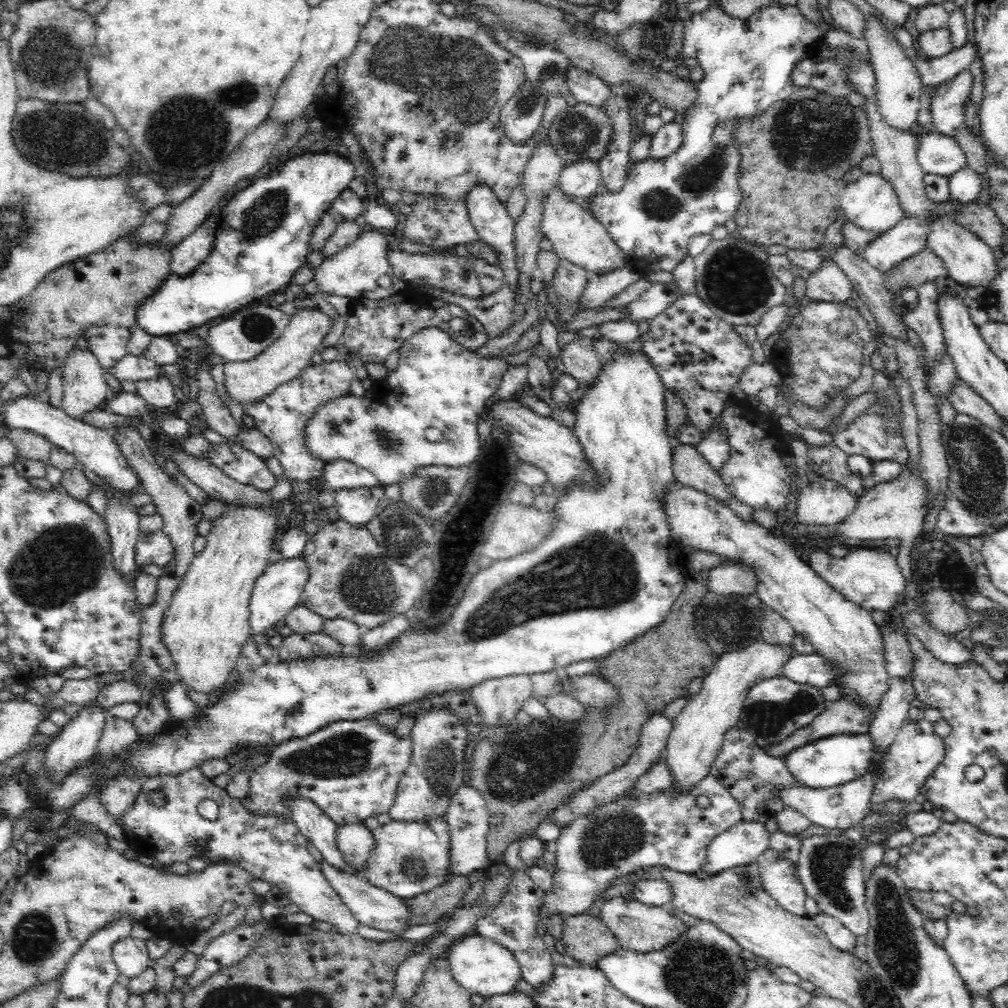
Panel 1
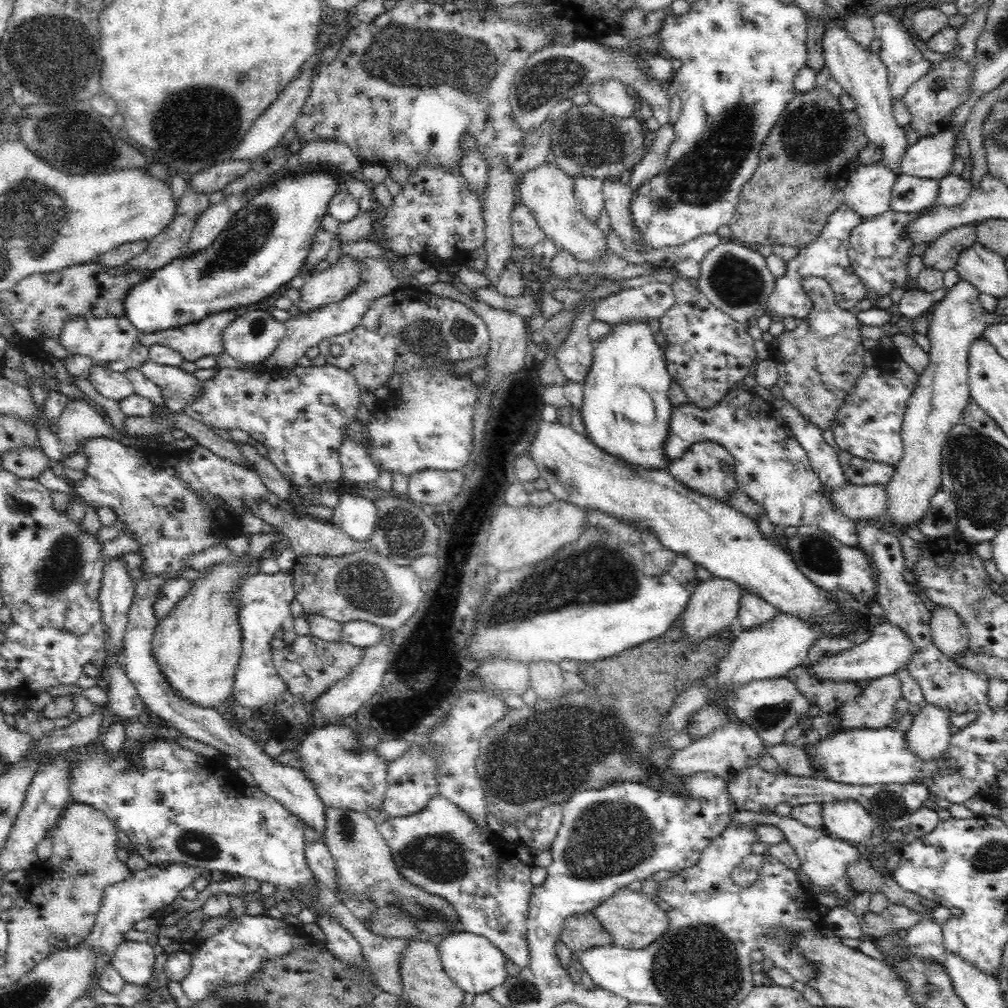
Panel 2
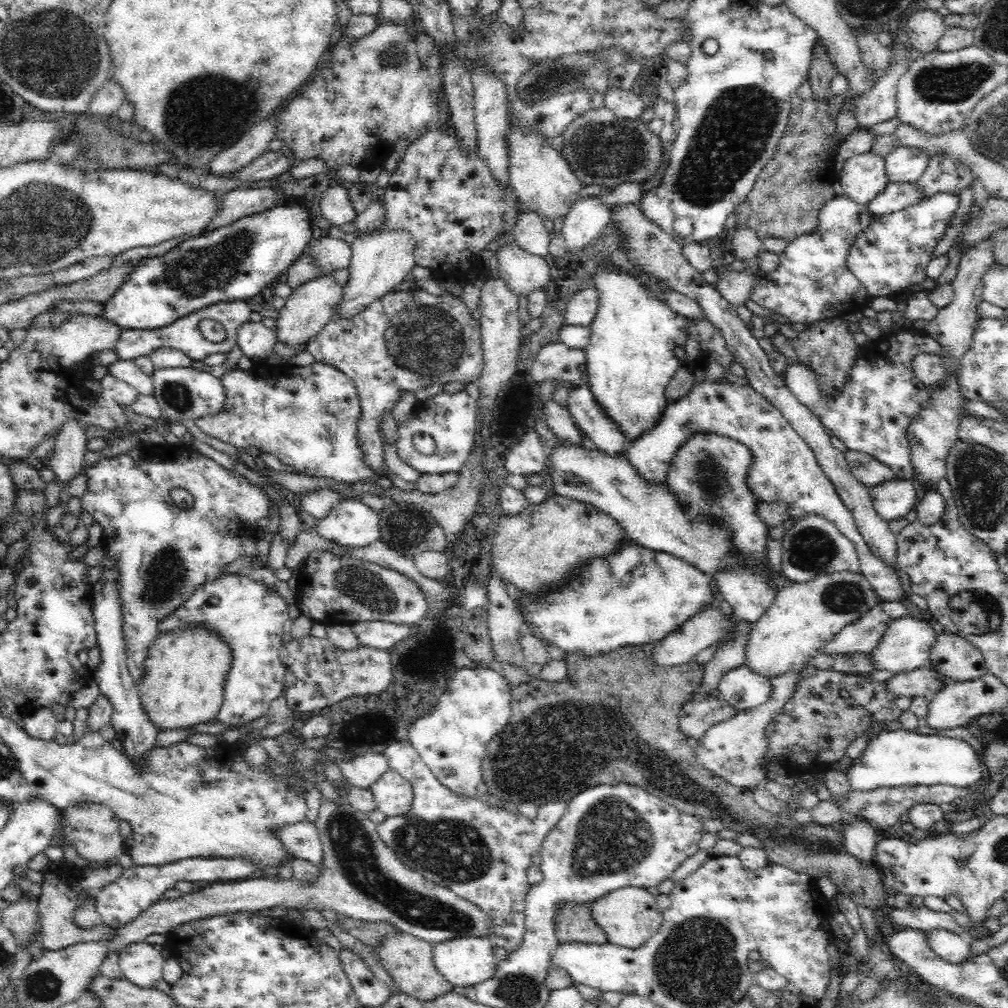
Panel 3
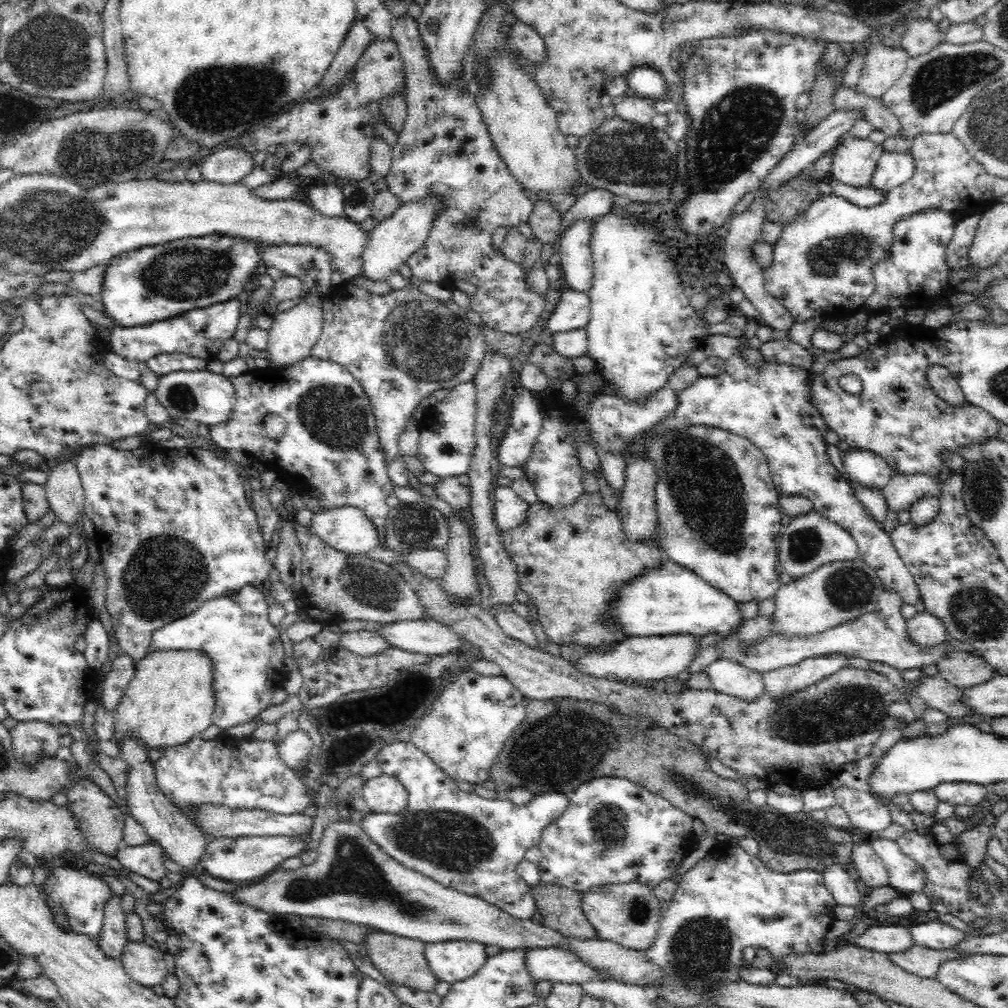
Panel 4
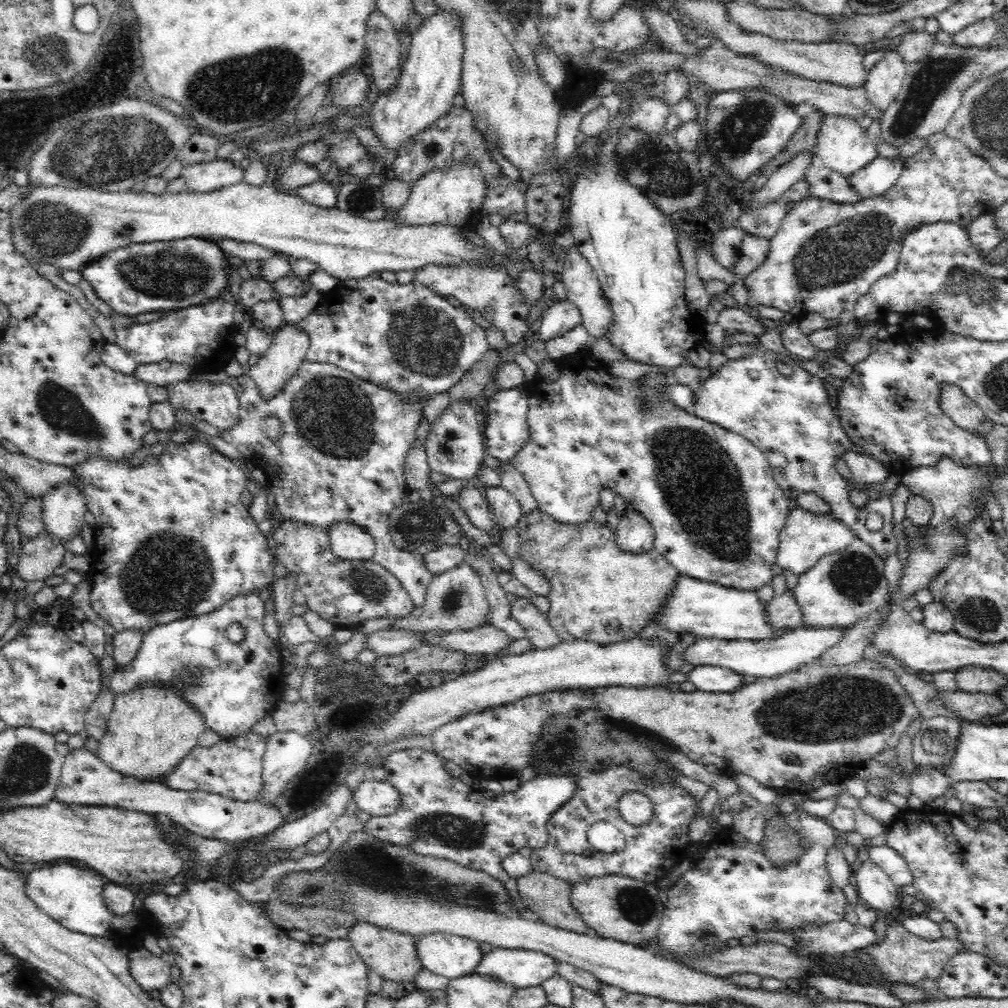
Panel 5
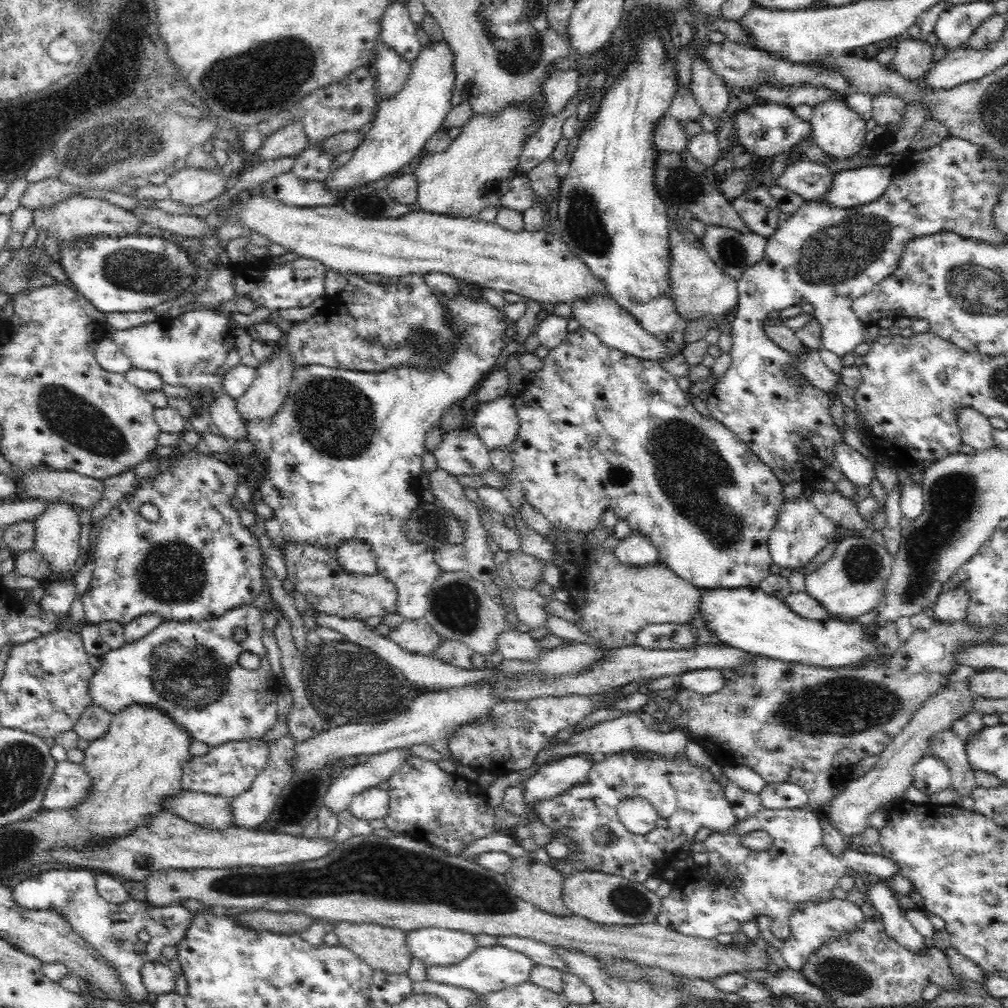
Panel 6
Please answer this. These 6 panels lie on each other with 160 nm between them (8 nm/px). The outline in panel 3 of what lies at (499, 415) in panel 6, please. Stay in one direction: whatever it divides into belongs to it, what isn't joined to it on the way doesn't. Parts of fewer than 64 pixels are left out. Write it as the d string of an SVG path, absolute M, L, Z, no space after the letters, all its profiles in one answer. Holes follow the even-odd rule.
M534 428L527 430L510 452L505 454L506 470L510 474L529 476L541 475L547 456L540 436Z

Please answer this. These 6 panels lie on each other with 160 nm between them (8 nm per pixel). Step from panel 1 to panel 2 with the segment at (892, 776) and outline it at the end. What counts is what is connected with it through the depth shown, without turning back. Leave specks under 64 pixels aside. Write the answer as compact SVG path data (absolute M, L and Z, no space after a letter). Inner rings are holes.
M924 703L922 710L913 715L910 728L904 732L910 749L922 759L931 759L946 750L951 735L955 733L950 720L952 714L954 709Z

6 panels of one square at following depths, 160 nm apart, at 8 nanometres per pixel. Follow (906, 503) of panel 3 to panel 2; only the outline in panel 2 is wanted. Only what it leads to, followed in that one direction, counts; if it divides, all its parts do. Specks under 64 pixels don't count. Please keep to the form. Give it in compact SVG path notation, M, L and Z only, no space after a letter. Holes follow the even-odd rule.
M872 484L870 486L848 486L842 490L830 490L825 486L828 497L838 505L844 515L854 522L856 519L875 520L888 514L890 495L886 487Z

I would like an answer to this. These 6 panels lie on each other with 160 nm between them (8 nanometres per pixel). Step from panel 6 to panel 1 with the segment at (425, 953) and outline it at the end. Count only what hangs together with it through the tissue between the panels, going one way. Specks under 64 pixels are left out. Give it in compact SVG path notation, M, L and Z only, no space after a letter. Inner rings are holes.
M466 934L458 938L450 945L447 952L448 956L445 960L448 962L454 980L471 995L489 997L508 994L514 991L516 984L522 978L520 967L512 953L504 949L501 944L477 934Z

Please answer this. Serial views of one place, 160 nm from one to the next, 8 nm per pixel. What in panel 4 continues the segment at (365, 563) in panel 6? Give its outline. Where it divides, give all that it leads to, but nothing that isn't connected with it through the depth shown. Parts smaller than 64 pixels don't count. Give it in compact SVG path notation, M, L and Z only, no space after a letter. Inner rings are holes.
M351 506L314 513L310 527L322 541L347 555L368 554L379 545L374 525Z

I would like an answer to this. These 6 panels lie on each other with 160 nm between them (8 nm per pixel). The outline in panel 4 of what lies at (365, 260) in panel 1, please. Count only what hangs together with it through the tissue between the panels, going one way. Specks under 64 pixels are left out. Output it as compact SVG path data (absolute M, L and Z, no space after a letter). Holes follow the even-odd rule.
M308 293L304 300L284 312L278 312L273 318L273 323L268 331L269 340L266 348L268 367L266 370L284 371L311 356L312 348L316 345L322 332L322 298L324 298L324 294L314 296Z

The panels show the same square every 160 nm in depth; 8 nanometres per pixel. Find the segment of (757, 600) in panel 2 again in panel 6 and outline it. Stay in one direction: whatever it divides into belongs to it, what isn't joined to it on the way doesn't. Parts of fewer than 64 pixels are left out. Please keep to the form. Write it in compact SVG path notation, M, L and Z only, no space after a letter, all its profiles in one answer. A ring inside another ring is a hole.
M580 326L580 327L579 327L579 328L578 328L578 329L576 329L576 332L569 332L569 334L568 334L568 335L567 335L567 336L566 336L566 338L565 338L565 340L564 340L564 341L563 341L563 342L562 342L562 343L561 343L561 344L560 344L560 345L559 345L559 346L556 346L556 348L554 348L554 349L551 349L551 350L550 350L550 351L549 351L549 352L548 352L548 356L546 356L546 357L545 357L545 358L544 358L544 359L542 359L542 366L540 366L540 370L536 370L536 372L529 372L529 371L528 371L528 376L526 376L526 380L525 380L525 386L524 386L524 388L523 388L523 389L522 389L522 390L521 390L521 391L520 391L520 392L519 392L519 393L518 393L518 394L517 394L517 396L516 396L516 397L514 397L514 400L513 400L513 402L512 402L512 409L514 409L514 411L516 411L516 419L518 419L518 420L517 420L517 424L519 424L519 427L518 427L518 428L517 428L517 433L516 433L516 438L515 438L515 439L514 439L514 440L513 440L513 441L512 441L512 442L511 442L511 443L510 443L510 444L509 444L509 445L508 445L508 446L507 446L507 448L508 448L508 449L509 449L509 451L510 451L510 454L511 454L511 465L512 465L512 470L510 470L510 472L508 472L508 474L505 474L505 475L504 475L504 476L502 476L502 482L504 482L504 486L502 486L502 489L501 489L501 490L500 490L500 491L501 491L501 493L502 493L502 494L503 494L503 495L504 495L504 496L505 496L505 499L506 499L506 500L507 500L507 501L508 501L508 504L509 504L509 506L511 506L511 510L513 510L513 512L516 512L516 513L518 513L518 518L519 518L519 511L520 511L520 508L522 508L522 506L524 506L524 504L529 504L529 506L531 506L531 507L532 507L532 508L535 508L535 510L536 510L536 511L538 511L538 512L539 512L539 513L540 513L540 514L541 514L541 515L542 515L542 516L544 516L544 517L546 517L546 518L547 518L547 519L548 519L548 521L550 521L550 522L551 522L551 523L554 523L554 524L555 524L555 525L557 525L557 526L560 526L560 527L561 527L561 528L562 528L562 529L565 529L565 530L569 530L569 531L570 531L570 532L582 532L582 533L584 533L584 534L586 534L586 535L589 535L589 533L590 533L590 532L591 532L591 531L593 531L593 530L594 530L594 528L596 528L596 526L598 526L598 524L600 524L600 521L601 521L601 516L602 516L602 514L604 514L604 512L606 512L606 510L612 510L612 511L614 511L614 512L615 512L615 513L616 513L616 516L617 516L617 517L618 517L618 518L620 518L620 520L624 520L624 522L628 522L628 524L629 524L629 527L630 527L630 528L631 528L631 530L632 530L632 531L633 531L633 532L637 532L637 534L640 534L640 535L642 535L642 536L645 536L645 538L647 538L647 539L648 539L648 540L650 540L650 542L651 542L651 543L652 543L652 544L653 544L653 546L654 546L654 547L656 547L656 549L658 549L658 558L659 558L659 560L658 560L658 561L659 561L659 562L662 562L662 563L664 563L664 566L667 566L667 567L668 567L668 568L669 568L669 569L670 569L670 570L672 570L672 572L675 572L675 573L676 573L676 574L677 574L677 575L678 575L678 576L679 576L679 577L680 577L680 578L681 578L681 579L682 579L682 580L687 580L687 581L688 581L688 582L689 582L689 583L690 583L690 584L692 584L692 586L694 586L694 587L696 587L696 588L699 588L699 589L702 589L702 588L704 588L704 589L707 589L707 590L717 590L717 589L723 589L723 590L736 590L736 588L744 588L744 587L752 587L752 588L756 588L756 587L758 587L758 586L759 586L759 584L760 584L760 581L761 581L761 580L762 580L762 579L764 579L764 578L766 578L766 576L768 576L768 575L769 575L769 574L770 574L770 571L769 571L769 568L770 568L770 566L772 566L772 564L773 564L773 560L772 560L772 559L771 559L771 556L770 556L770 553L769 553L769 552L768 552L768 547L767 547L767 536L768 536L768 533L769 533L769 532L770 532L770 531L771 531L771 530L772 530L772 528L774 528L774 525L775 525L775 524L776 524L776 521L777 521L777 516L778 516L778 515L779 515L779 514L780 514L780 505L781 505L781 504L782 504L782 503L783 503L783 502L784 502L784 501L786 501L786 498L784 498L784 494L783 494L783 486L784 486L784 485L783 485L783 482L781 482L781 481L780 481L780 480L779 480L779 479L778 479L778 478L777 478L777 477L776 477L776 476L775 476L775 475L774 475L774 474L773 474L773 473L772 473L772 470L771 470L771 469L770 469L770 468L769 468L769 467L768 467L768 466L767 466L767 464L764 464L764 463L763 463L763 462L762 462L762 461L761 461L761 460L760 460L760 459L759 459L759 458L758 458L758 457L757 457L757 456L756 456L756 455L755 455L755 454L754 454L754 453L753 453L753 452L752 452L752 451L751 451L751 450L750 450L750 448L748 448L748 445L747 445L747 444L746 444L746 443L745 443L745 442L744 442L744 441L743 441L743 440L742 440L742 439L741 439L741 438L740 438L740 437L739 437L739 436L738 436L738 435L737 435L737 434L736 434L736 433L734 433L734 432L732 432L732 431L731 431L731 430L730 430L730 429L728 429L728 427L726 427L726 426L723 426L723 425L722 425L722 424L721 424L721 423L719 423L719 422L718 422L718 421L716 421L716 420L714 420L714 419L708 419L708 417L704 417L704 416L703 416L703 415L700 415L700 414L699 414L699 413L698 413L698 412L697 412L697 411L696 411L696 410L695 410L695 407L694 407L694 406L693 406L693 402L691 402L691 400L690 400L690 399L689 399L689 398L688 398L688 397L687 397L687 394L686 394L686 392L685 392L685 391L682 391L682 389L680 389L680 387L679 387L679 386L678 386L678 384L677 384L677 378L676 378L676 377L675 377L675 376L673 376L673 375L672 375L672 374L669 374L669 373L668 373L668 372L666 372L666 371L665 371L665 370L664 370L664 369L662 369L662 368L661 368L661 367L660 367L660 364L658 364L658 362L652 362L652 361L650 361L650 360L643 360L643 359L640 359L640 358L636 358L636 357L635 357L635 356L630 356L630 355L628 355L628 354L625 354L625 353L622 353L622 352L621 352L621 351L618 351L618 350L615 350L615 349L614 349L614 348L611 348L611 347L610 347L610 346L607 346L607 345L606 345L606 344L604 344L604 342L603 342L603 341L602 341L602 340L600 340L600 337L598 337L598 336L596 336L596 334L595 334L595 333L594 333L594 332L591 332L591 330L590 330L590 329L586 329L586 327L582 327L582 326Z

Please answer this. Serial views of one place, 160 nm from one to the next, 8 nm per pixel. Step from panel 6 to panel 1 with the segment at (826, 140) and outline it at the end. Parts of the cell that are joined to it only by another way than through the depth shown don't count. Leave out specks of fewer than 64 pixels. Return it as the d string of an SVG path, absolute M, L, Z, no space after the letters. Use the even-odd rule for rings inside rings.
M874 172L863 173L856 182L847 182L841 194L840 205L842 205L842 212L848 217L848 222L876 232L886 232L904 215L892 183L881 174Z

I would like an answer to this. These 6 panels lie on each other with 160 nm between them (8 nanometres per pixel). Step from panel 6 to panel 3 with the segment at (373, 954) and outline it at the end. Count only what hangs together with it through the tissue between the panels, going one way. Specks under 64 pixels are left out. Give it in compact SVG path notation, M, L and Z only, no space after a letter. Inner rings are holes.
M406 933L384 935L374 947L380 963L386 972L395 980L402 993L422 1000L434 1000L437 996L452 991L450 984L434 967L432 961L433 944L420 940Z

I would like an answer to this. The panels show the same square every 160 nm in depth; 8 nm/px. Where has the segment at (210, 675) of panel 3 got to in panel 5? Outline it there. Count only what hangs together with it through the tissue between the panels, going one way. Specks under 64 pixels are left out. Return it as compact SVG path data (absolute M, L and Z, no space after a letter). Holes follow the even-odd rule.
M150 686L116 696L107 720L104 736L93 751L110 770L140 782L158 782L172 774L184 756L188 756L204 732L203 718L192 706L179 699L174 690Z

